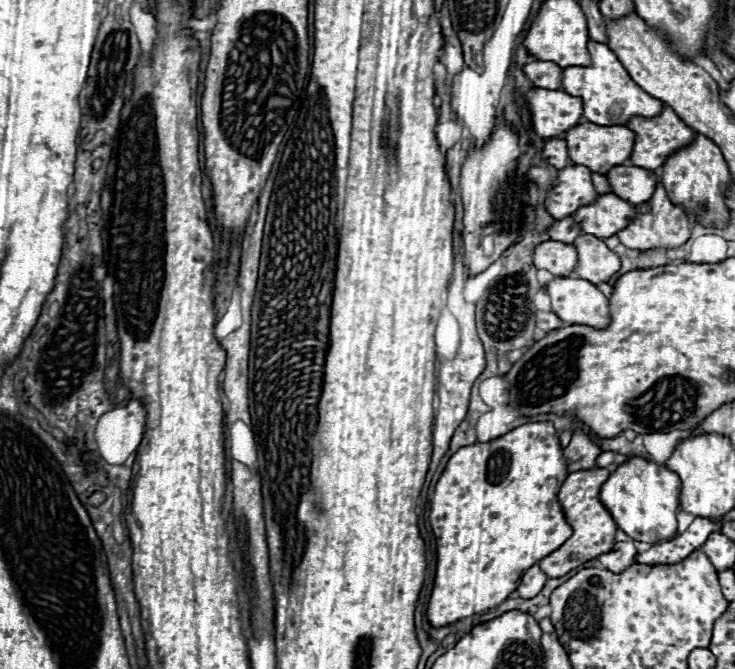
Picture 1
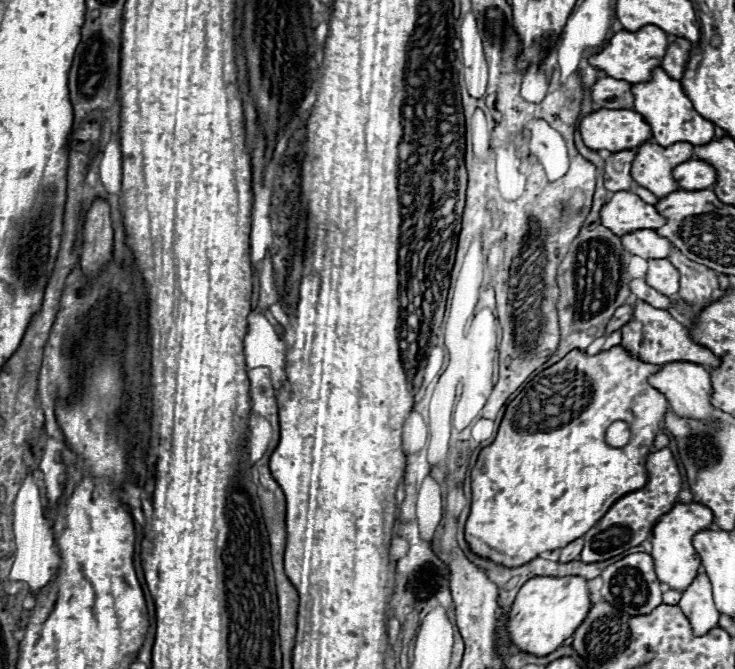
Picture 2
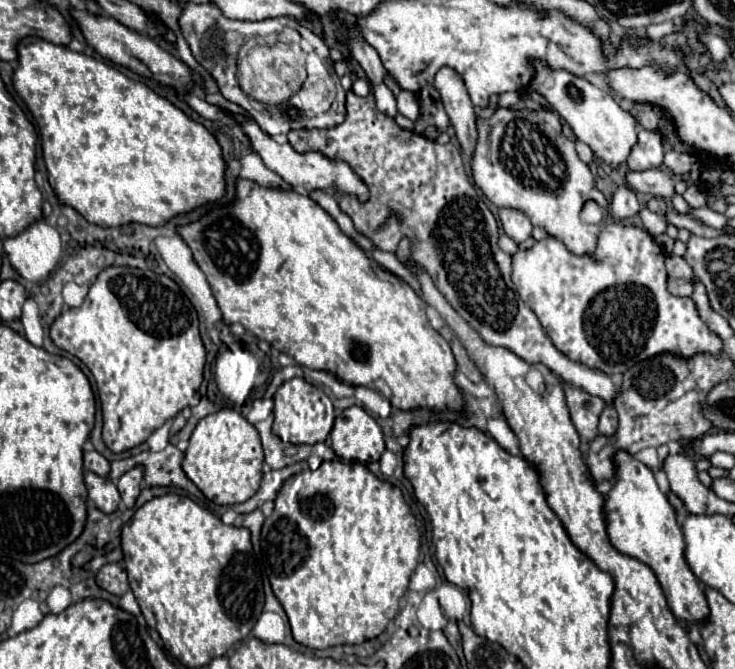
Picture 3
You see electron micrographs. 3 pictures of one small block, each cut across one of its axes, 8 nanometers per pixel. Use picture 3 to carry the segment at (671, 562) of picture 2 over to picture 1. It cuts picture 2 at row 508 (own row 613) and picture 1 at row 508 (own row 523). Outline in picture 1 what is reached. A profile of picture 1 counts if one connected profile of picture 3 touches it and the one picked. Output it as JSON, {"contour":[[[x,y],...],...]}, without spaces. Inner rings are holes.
{"contour":[[[632,456],[620,464],[602,484],[600,500],[630,538],[640,542],[670,540],[676,534],[676,512],[680,496],[680,478],[662,464]]]}

